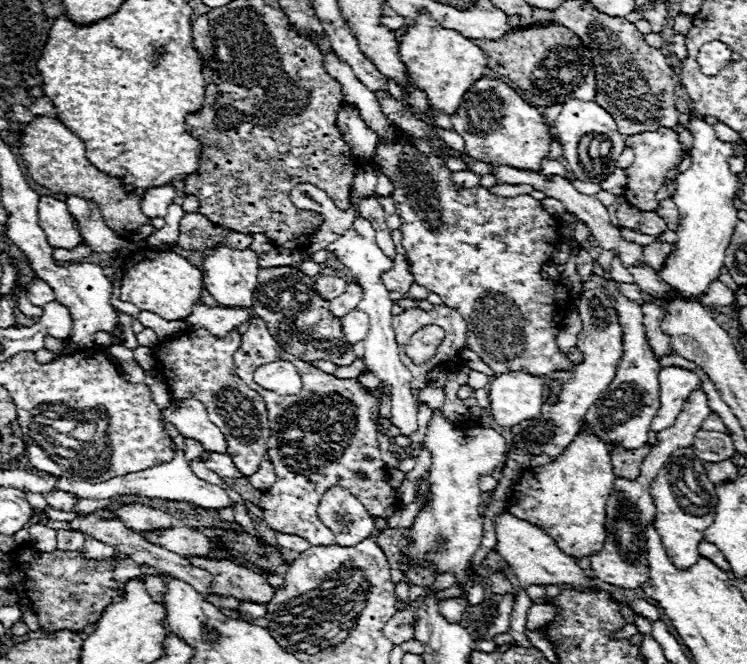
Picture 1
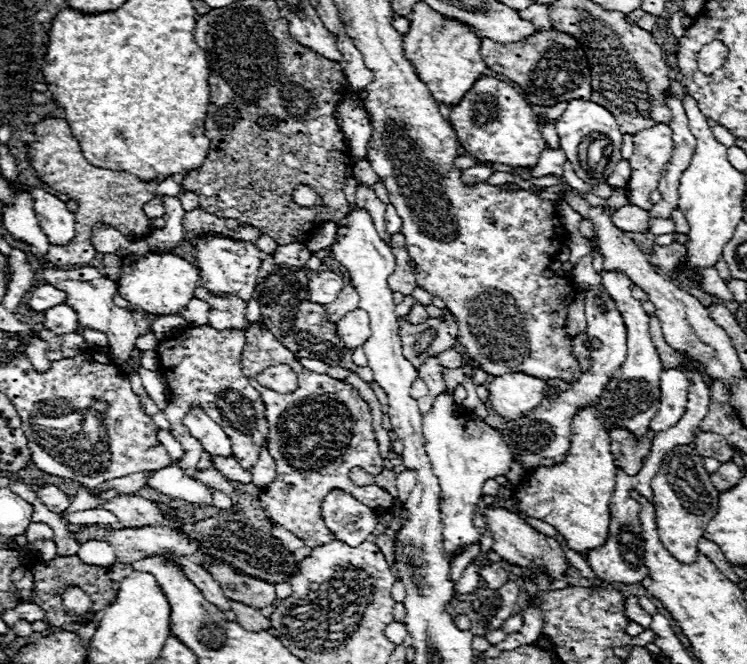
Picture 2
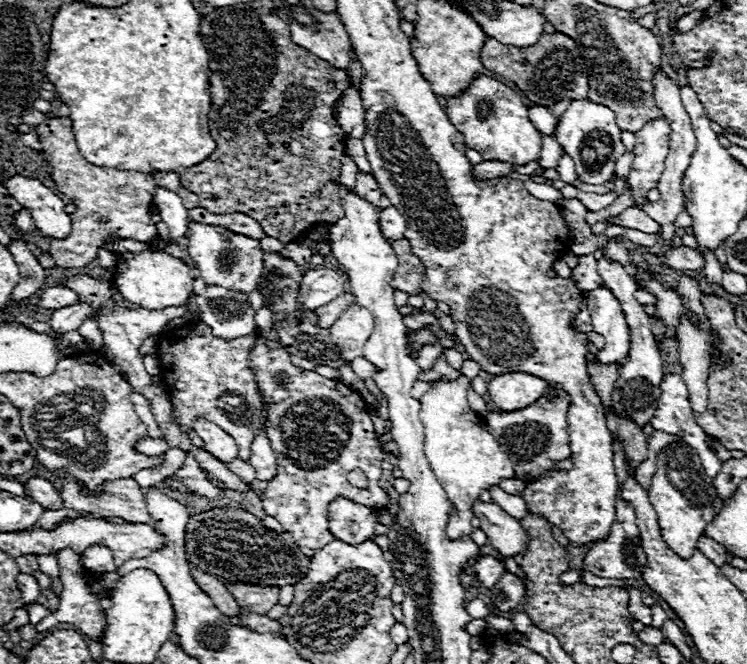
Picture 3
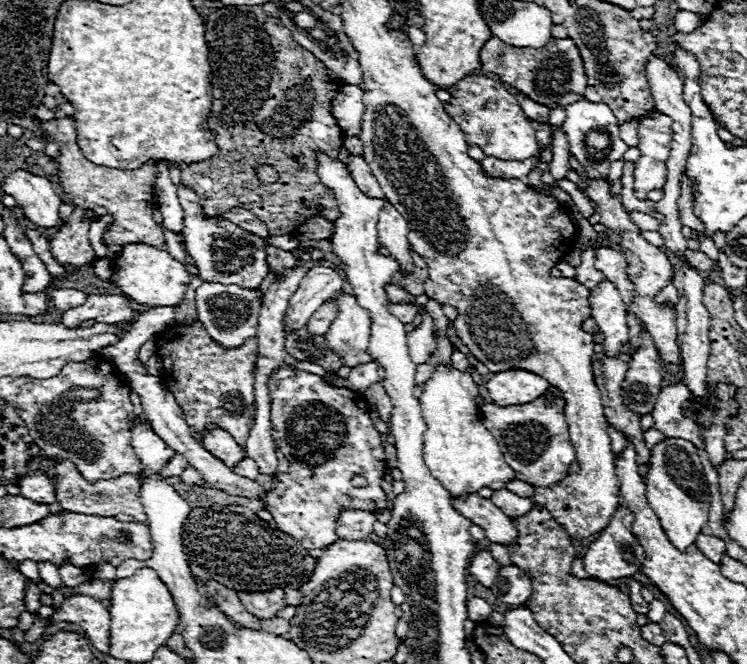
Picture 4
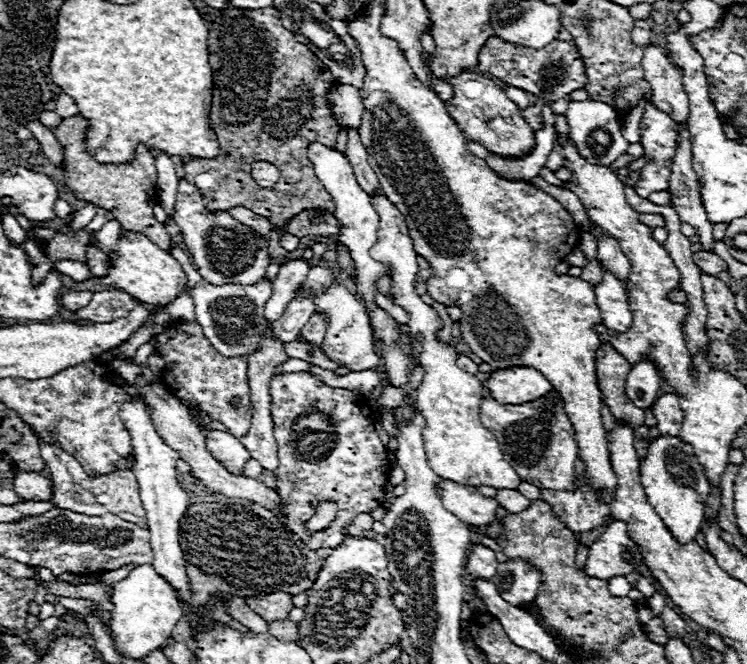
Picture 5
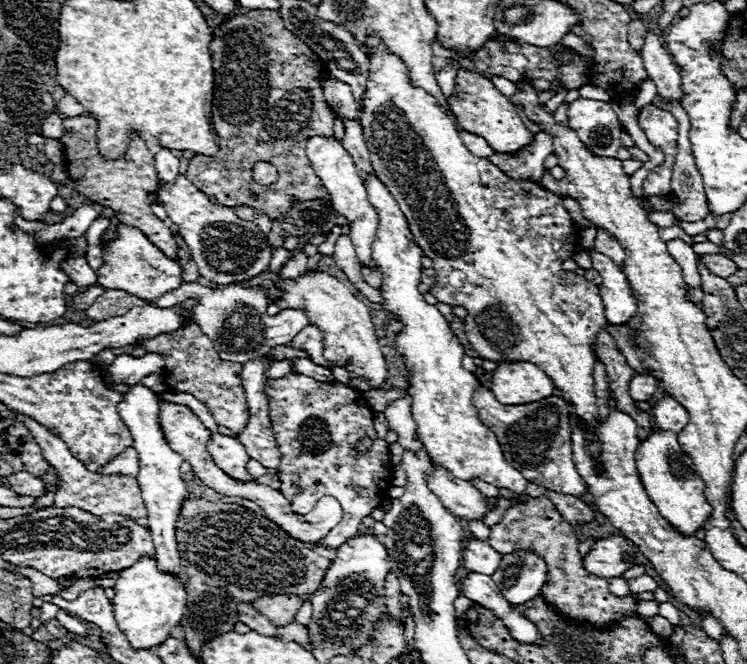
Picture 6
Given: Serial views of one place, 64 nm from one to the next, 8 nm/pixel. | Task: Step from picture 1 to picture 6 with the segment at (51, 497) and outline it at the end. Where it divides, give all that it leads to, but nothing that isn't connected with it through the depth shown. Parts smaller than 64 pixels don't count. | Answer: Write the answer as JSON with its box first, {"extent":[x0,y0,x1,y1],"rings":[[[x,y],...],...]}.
{"extent":[6,472,46,496],"rings":[[[16,472],[12,476],[6,476],[6,482],[14,492],[20,492],[22,496],[42,496],[42,494],[46,494],[44,480],[32,476],[28,472]]]}

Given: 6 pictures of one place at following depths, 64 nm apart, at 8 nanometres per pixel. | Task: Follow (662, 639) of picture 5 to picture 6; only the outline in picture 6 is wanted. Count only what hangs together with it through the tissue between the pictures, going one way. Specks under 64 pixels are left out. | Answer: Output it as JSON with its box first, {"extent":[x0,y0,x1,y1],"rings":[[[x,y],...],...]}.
{"extent":[648,616,672,638],"rings":[[[654,616],[654,618],[648,620],[648,624],[650,624],[650,628],[654,628],[654,632],[658,632],[662,638],[670,638],[670,636],[672,636],[672,624],[670,624],[666,618]]]}

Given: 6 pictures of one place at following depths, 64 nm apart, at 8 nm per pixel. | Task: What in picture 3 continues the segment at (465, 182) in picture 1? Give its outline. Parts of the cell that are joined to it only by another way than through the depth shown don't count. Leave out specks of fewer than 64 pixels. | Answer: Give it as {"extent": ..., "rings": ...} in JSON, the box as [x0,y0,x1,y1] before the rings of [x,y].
{"extent":[476,160,512,180],"rings":[[[484,160],[476,164],[476,178],[478,180],[488,180],[488,178],[498,178],[498,176],[508,176],[512,174],[512,164],[500,162],[500,160]]]}

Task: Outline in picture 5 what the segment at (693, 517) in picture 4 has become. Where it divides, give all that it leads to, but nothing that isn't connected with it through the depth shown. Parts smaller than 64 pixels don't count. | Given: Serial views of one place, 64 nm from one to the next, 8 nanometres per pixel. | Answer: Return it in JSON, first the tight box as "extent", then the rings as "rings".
{"extent":[640,434,710,542],"rings":[[[662,434],[654,442],[650,442],[646,456],[640,462],[640,474],[650,504],[654,506],[656,514],[664,520],[672,536],[680,542],[694,540],[704,522],[706,512],[704,498],[710,494],[710,486],[708,480],[704,478],[702,466],[692,454],[692,448],[676,436]]]}

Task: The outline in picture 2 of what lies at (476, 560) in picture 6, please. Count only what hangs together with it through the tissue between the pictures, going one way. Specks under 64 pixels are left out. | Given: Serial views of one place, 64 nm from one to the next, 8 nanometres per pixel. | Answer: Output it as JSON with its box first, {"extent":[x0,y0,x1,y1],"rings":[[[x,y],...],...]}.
{"extent":[480,562,508,590],"rings":[[[492,562],[492,564],[484,564],[480,568],[480,578],[486,582],[488,588],[496,590],[496,588],[500,588],[508,580],[508,572],[500,564]]]}

